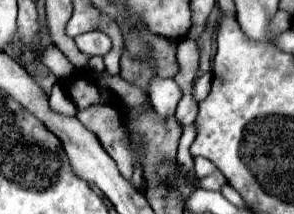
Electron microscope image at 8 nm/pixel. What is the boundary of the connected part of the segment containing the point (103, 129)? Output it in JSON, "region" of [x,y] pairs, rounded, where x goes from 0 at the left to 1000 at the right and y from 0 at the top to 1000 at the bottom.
{"region":[[[296,500],[296,519],[262,519],[262,556],[330,631],[350,696],[398,762],[412,818],[446,836],[452,734],[432,696],[432,640],[405,575],[405,528],[378,500]]]}

